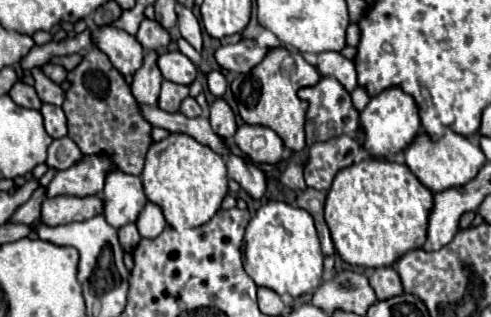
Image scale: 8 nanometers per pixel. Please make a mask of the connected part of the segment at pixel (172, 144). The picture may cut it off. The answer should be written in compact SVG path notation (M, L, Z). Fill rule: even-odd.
M172 132L166 140L152 142L148 148L142 184L146 198L162 208L170 226L202 226L206 220L210 220L210 216L214 216L222 198L228 194L226 162L220 154L196 142L192 136Z

